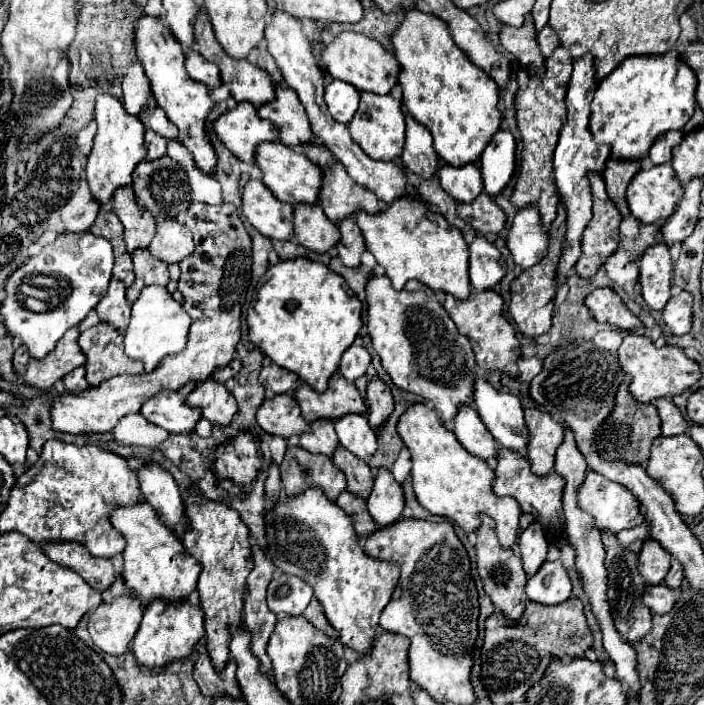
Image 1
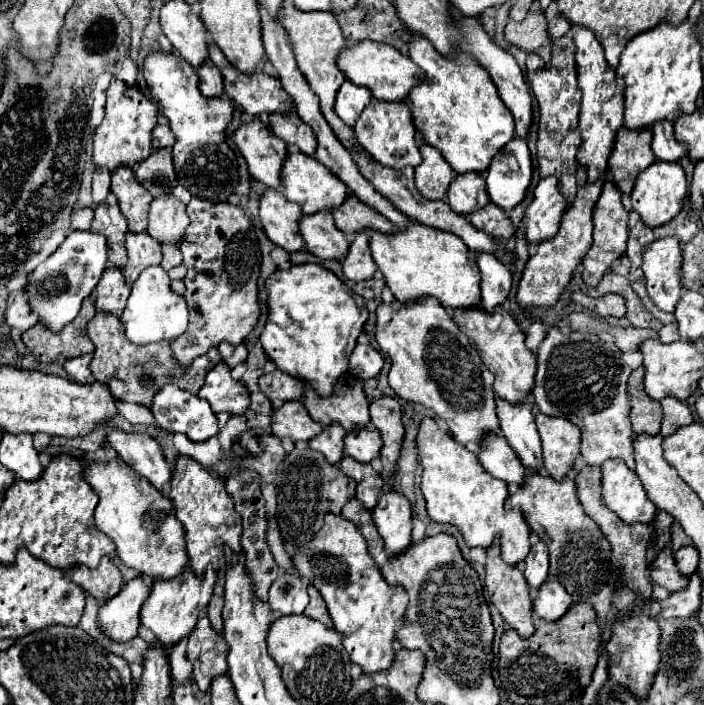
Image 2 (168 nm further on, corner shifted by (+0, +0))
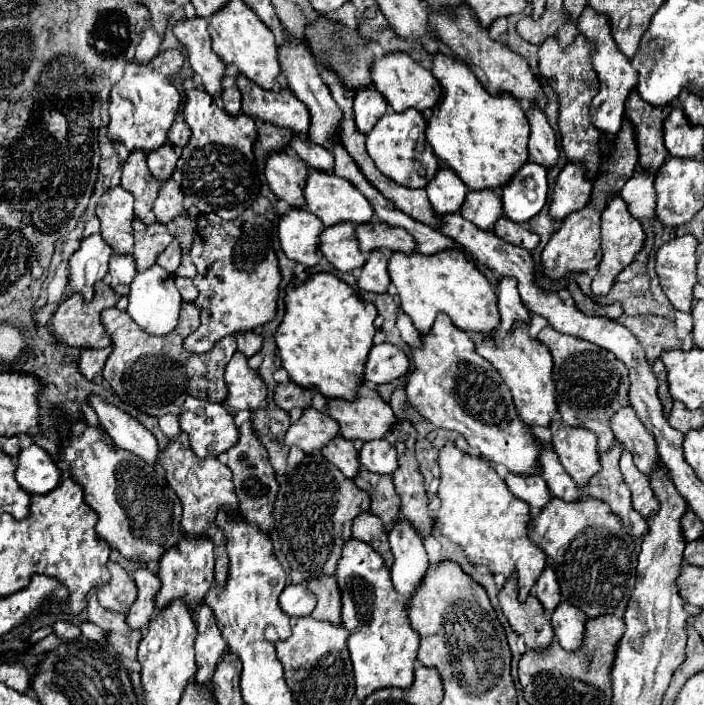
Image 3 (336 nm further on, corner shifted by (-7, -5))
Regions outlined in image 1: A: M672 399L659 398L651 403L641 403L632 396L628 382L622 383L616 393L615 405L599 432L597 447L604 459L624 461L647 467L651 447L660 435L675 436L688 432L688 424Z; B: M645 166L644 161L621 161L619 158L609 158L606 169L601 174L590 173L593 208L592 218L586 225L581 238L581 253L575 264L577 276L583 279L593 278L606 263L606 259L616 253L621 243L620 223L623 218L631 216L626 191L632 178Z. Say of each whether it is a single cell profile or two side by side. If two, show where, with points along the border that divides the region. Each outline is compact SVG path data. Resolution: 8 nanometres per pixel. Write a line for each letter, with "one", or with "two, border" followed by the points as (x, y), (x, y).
A: two, border (650, 403), (655, 407), (660, 418), (661, 434)
B: two, border (601, 174), (607, 196), (623, 217)

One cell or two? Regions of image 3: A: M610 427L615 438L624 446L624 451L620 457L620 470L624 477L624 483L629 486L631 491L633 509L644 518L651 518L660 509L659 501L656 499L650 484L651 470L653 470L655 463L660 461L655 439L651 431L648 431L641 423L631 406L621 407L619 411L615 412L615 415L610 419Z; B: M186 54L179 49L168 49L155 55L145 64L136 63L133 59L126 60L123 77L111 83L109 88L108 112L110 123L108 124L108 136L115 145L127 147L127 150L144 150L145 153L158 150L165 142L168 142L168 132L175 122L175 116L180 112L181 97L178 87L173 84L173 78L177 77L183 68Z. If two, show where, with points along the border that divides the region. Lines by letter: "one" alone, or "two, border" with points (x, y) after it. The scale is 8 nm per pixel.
A: two, border (624, 450), (630, 454), (634, 464), (649, 476)
B: one

